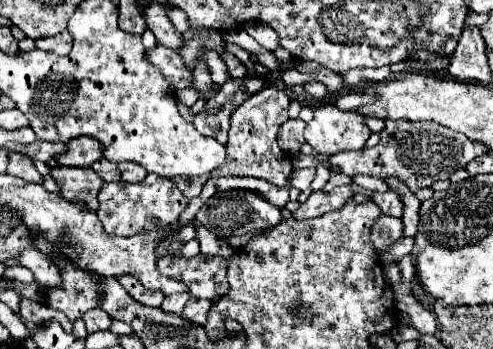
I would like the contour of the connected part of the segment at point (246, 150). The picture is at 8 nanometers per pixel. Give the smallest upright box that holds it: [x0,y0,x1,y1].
[212,86,292,188]

